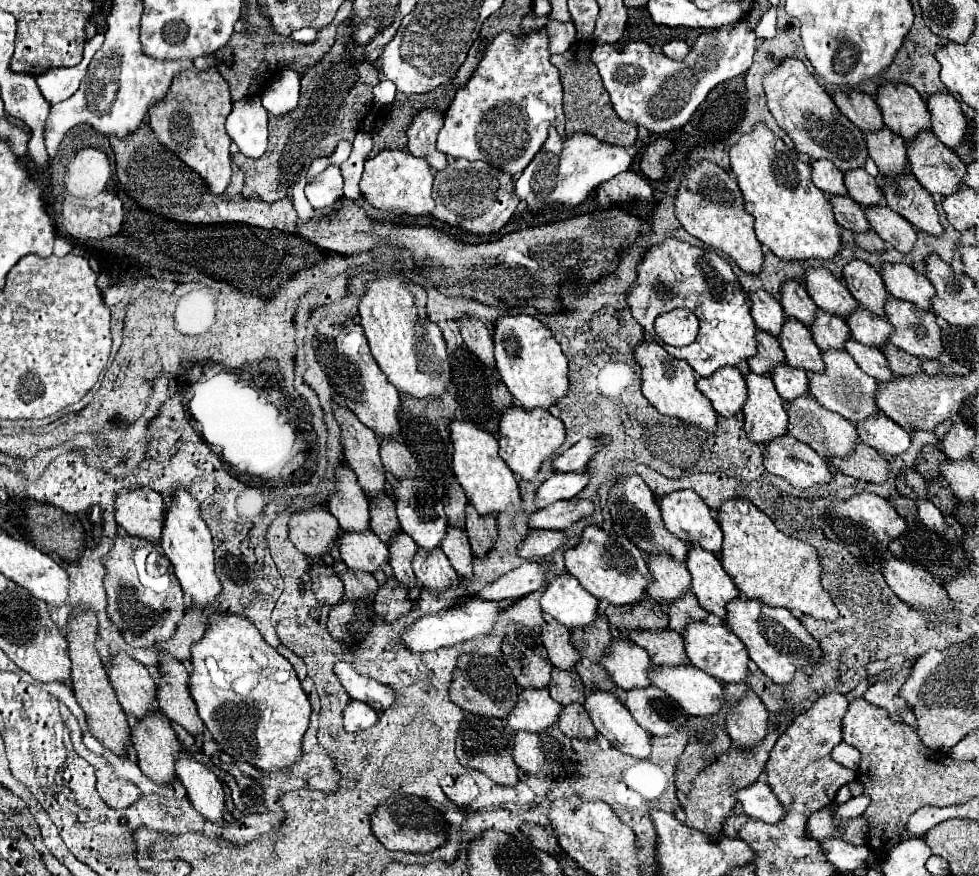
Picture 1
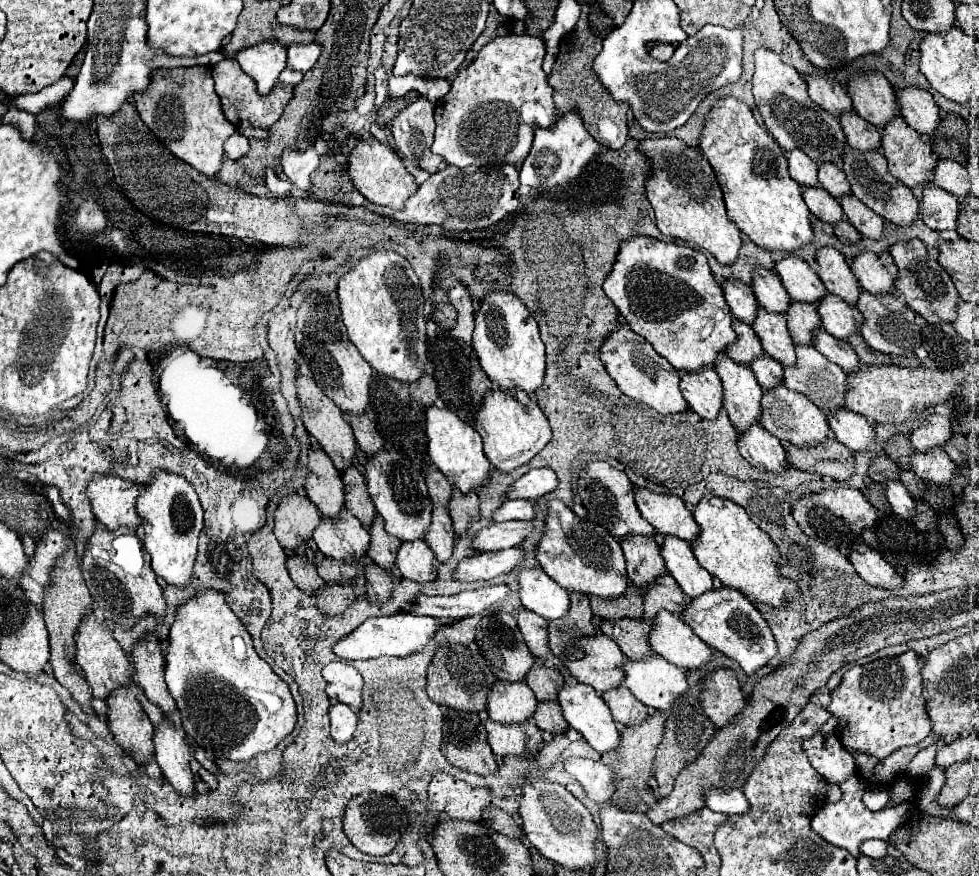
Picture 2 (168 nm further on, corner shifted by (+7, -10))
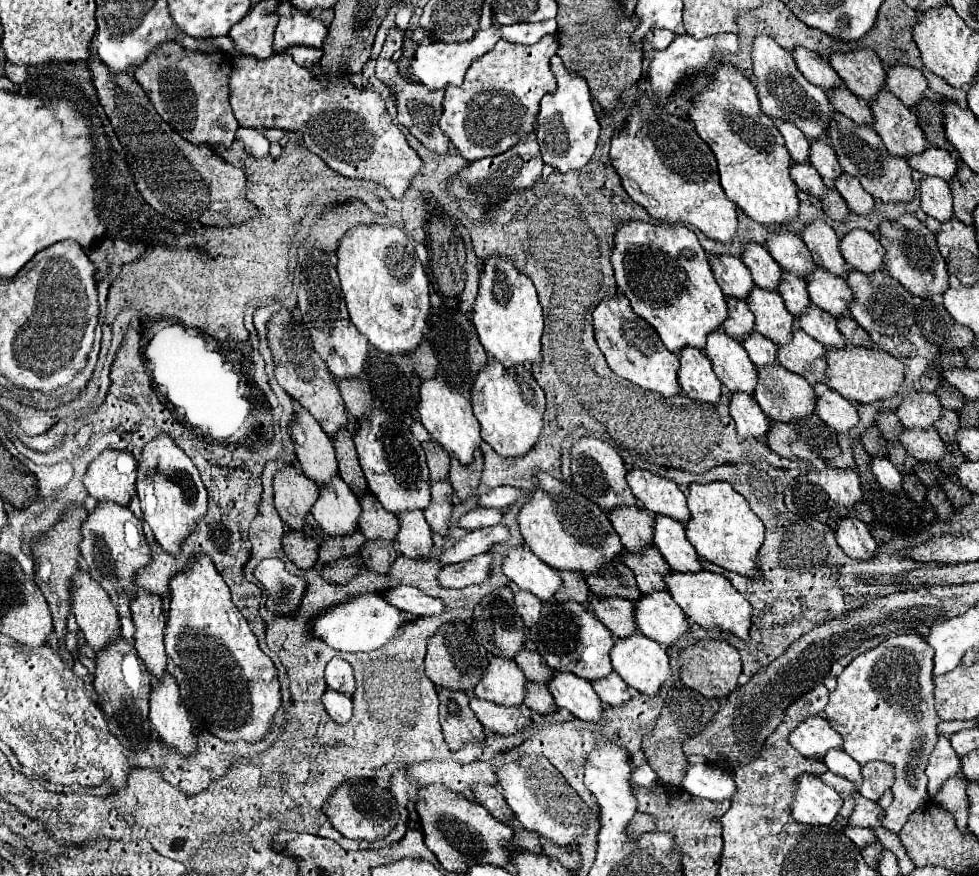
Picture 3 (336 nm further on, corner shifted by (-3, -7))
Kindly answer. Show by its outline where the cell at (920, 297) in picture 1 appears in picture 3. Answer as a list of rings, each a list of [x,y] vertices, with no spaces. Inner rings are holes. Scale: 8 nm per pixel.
[[[855,229],[841,239],[841,251],[845,261],[861,271],[861,273],[875,273],[883,269],[885,249],[883,245],[867,231]]]

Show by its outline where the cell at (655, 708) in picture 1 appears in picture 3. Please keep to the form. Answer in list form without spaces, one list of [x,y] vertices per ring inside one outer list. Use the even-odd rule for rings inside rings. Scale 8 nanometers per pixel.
[[[611,673],[609,677],[595,681],[593,689],[603,699],[603,703],[611,705],[611,707],[621,707],[621,705],[629,703],[629,699],[633,697],[631,689],[617,673]]]

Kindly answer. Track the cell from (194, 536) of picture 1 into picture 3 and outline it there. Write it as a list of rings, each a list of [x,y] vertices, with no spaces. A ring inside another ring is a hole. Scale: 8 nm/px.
[[[161,435],[155,441],[147,443],[139,461],[137,473],[137,497],[141,501],[143,521],[151,527],[155,541],[163,551],[179,555],[185,537],[197,531],[197,521],[207,513],[207,491],[201,481],[201,475],[193,461],[173,443],[171,437]]]

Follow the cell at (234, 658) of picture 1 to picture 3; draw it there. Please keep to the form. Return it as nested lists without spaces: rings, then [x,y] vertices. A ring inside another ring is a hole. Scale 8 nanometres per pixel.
[[[199,557],[187,571],[171,579],[171,605],[169,621],[165,629],[165,651],[173,659],[173,677],[177,679],[185,707],[193,715],[193,727],[207,731],[223,741],[261,741],[275,721],[275,713],[281,707],[281,685],[273,661],[259,649],[243,613],[233,605],[231,593],[223,577],[217,573],[209,557]]]

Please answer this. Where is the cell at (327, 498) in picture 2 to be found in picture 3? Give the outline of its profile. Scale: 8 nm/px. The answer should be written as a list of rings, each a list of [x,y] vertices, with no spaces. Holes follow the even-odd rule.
[[[297,409],[291,425],[291,437],[295,441],[297,461],[305,477],[315,481],[319,487],[329,485],[339,475],[333,441],[325,435],[321,425],[305,411]]]

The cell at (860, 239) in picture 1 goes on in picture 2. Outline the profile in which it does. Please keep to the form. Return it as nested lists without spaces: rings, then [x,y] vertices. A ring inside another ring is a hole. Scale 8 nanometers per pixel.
[[[845,218],[839,220],[839,222],[835,222],[833,228],[835,228],[835,234],[839,236],[841,242],[853,242],[853,240],[859,240],[861,238],[861,234]]]

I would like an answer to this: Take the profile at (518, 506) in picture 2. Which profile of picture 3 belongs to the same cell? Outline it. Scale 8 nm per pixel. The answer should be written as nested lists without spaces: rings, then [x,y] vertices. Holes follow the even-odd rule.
[[[479,507],[475,511],[469,511],[461,517],[459,527],[465,527],[469,531],[481,529],[481,527],[489,527],[489,525],[499,525],[505,517],[503,509],[487,509],[487,507]]]

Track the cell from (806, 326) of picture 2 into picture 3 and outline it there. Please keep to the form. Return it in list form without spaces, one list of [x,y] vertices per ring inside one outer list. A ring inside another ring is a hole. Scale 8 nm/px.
[[[783,271],[779,293],[785,301],[785,307],[791,311],[793,317],[801,317],[811,307],[811,301],[807,297],[807,283],[795,277],[793,273]]]

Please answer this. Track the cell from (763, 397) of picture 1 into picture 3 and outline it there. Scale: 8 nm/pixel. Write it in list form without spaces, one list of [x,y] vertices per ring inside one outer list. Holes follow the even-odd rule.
[[[717,329],[707,337],[705,353],[713,363],[715,375],[731,393],[755,393],[757,369],[751,365],[751,359],[739,341],[731,339],[727,333],[723,333],[723,329]]]

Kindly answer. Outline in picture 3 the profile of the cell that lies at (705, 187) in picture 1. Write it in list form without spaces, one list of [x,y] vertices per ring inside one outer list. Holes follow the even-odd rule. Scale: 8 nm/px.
[[[641,97],[639,105],[631,109],[629,125],[619,135],[613,135],[611,141],[611,153],[609,153],[625,191],[647,209],[647,213],[657,219],[665,221],[669,225],[693,225],[701,233],[705,233],[709,239],[719,243],[731,243],[737,231],[737,207],[727,199],[723,187],[719,185],[719,173],[717,173],[717,161],[711,153],[709,145],[695,133],[695,127],[689,119],[679,119],[667,113],[661,113],[651,99]]]

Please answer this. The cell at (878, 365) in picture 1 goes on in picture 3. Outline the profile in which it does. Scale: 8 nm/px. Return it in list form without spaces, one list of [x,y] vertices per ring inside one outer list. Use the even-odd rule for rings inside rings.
[[[811,305],[807,309],[807,313],[803,317],[799,317],[799,325],[801,325],[801,329],[807,335],[811,335],[813,339],[817,339],[825,347],[833,347],[833,349],[847,347],[845,337],[837,329],[835,317],[831,317],[827,311],[823,311],[823,309],[815,307],[815,305]]]

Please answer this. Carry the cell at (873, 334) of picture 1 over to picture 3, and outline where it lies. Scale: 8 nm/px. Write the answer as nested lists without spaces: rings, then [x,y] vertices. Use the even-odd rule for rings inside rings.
[[[817,267],[815,273],[811,273],[811,277],[807,279],[807,291],[813,305],[825,309],[837,319],[847,315],[847,309],[853,301],[853,293],[847,281],[831,275],[821,267]]]

